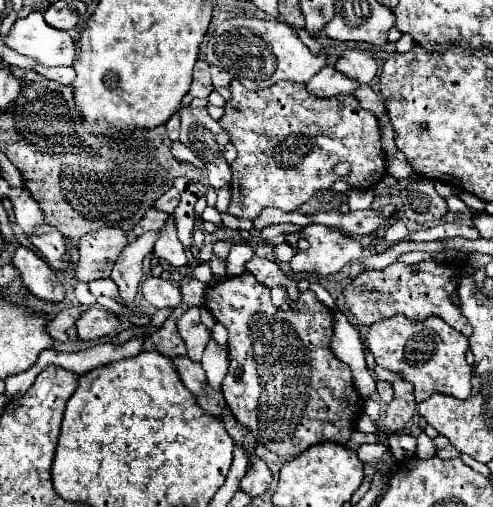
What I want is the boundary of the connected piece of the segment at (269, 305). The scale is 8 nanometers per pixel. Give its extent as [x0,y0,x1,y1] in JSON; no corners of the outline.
[205,272,363,456]

